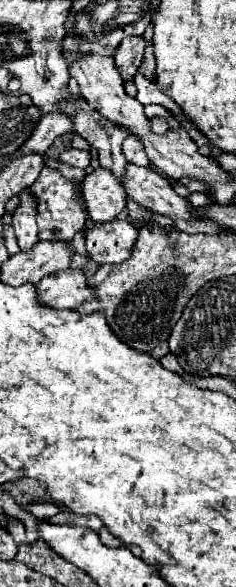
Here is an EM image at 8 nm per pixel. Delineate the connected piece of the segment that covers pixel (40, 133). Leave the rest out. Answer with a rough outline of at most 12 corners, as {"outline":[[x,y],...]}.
{"outline":[[64,110],[42,116],[32,138],[16,154],[44,154],[62,134],[72,132]]}

